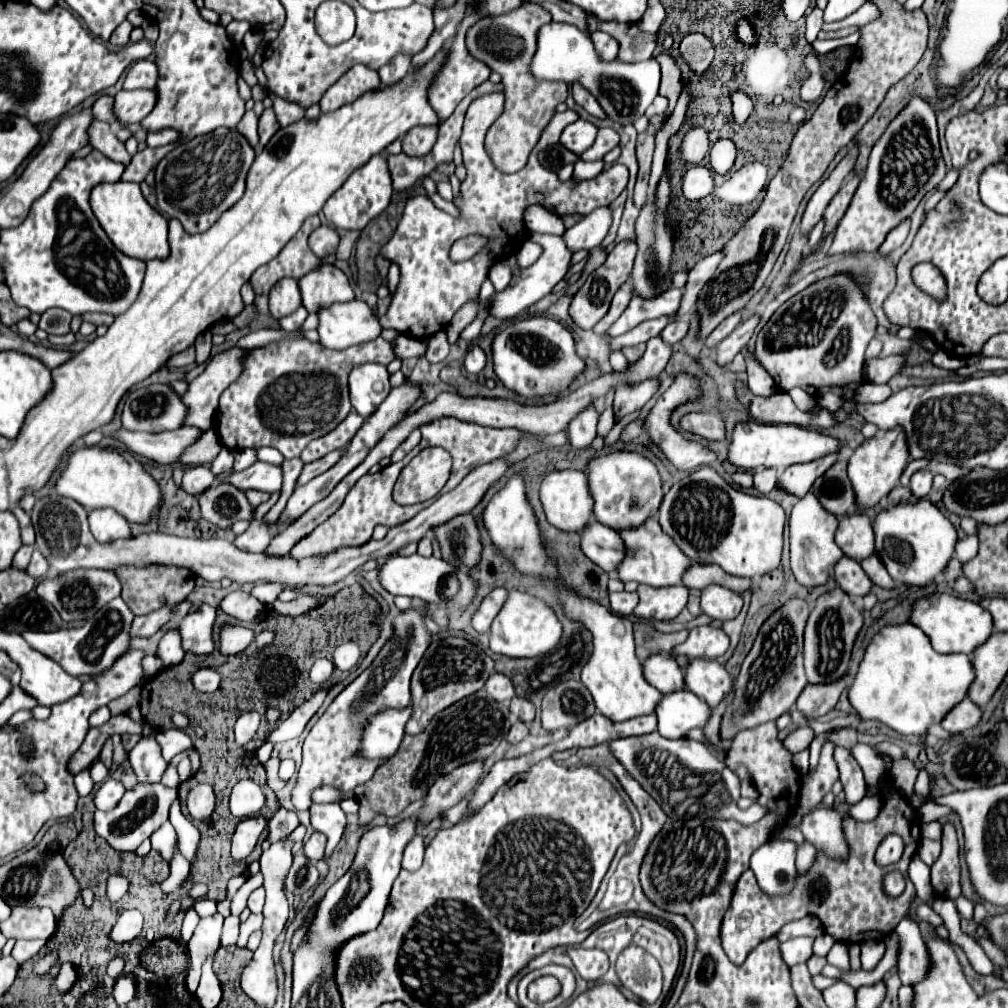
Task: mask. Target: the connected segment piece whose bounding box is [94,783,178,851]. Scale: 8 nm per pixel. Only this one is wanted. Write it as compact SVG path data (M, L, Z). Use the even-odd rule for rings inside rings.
M136 783L120 799L120 803L116 805L116 813L102 813L102 811L94 813L96 833L108 839L110 847L118 851L134 851L146 837L150 837L154 829L158 829L164 821L168 821L168 809L176 797L178 789L164 787L162 783ZM132 809L136 809L136 813L132 813Z

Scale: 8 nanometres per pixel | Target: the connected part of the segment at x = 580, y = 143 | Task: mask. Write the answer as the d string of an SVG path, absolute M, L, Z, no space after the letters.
M578 119L562 131L560 143L566 145L570 151L574 151L580 157L588 147L592 147L596 133L598 133L598 129L590 121Z

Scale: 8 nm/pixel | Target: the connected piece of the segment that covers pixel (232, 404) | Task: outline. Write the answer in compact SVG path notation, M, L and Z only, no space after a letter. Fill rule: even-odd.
M304 337L280 339L256 347L244 355L242 375L220 395L214 421L220 443L230 451L270 445L276 447L284 459L294 459L310 441L336 429L350 413L350 369L368 361L388 365L392 359L392 347L382 337L358 347L348 347L346 351L330 351Z

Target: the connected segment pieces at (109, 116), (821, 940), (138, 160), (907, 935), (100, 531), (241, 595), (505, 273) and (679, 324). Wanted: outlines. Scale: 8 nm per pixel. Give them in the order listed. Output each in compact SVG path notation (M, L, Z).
M102 95L96 103L94 103L94 107L92 107L92 111L94 111L94 117L98 119L98 121L106 121L106 123L116 123L116 115L114 115L114 97L110 97L110 95Z
M820 935L820 937L816 937L814 939L814 955L820 955L820 957L826 957L828 955L828 951L832 949L832 945L834 945L834 939L830 937L830 935Z
M182 135L178 137L176 143L172 145L166 145L166 147L156 147L156 149L150 149L146 147L144 151L136 153L132 163L126 167L124 175L122 175L122 181L134 181L134 183L142 183L144 177L148 175L148 171L152 169L152 165L156 165L166 153L170 153L174 147L178 147L178 143L182 143Z
M902 919L900 927L896 927L898 935L898 977L902 983L918 983L928 969L928 951L924 947L920 927L914 919Z
M92 509L88 513L88 523L90 523L90 533L98 543L130 537L128 521L114 509Z
M234 591L222 599L220 609L238 621L252 621L258 617L258 613L260 613L260 609L264 609L264 605L244 591Z
M496 263L496 265L492 267L492 271L490 271L490 281L492 281L492 285L494 285L496 291L504 291L504 289L510 285L510 279L512 279L512 275L510 275L510 267L508 267L508 265Z
M672 321L664 327L664 331L660 335L668 345L674 345L674 343L680 343L686 337L686 333L688 333L688 323L686 321Z

